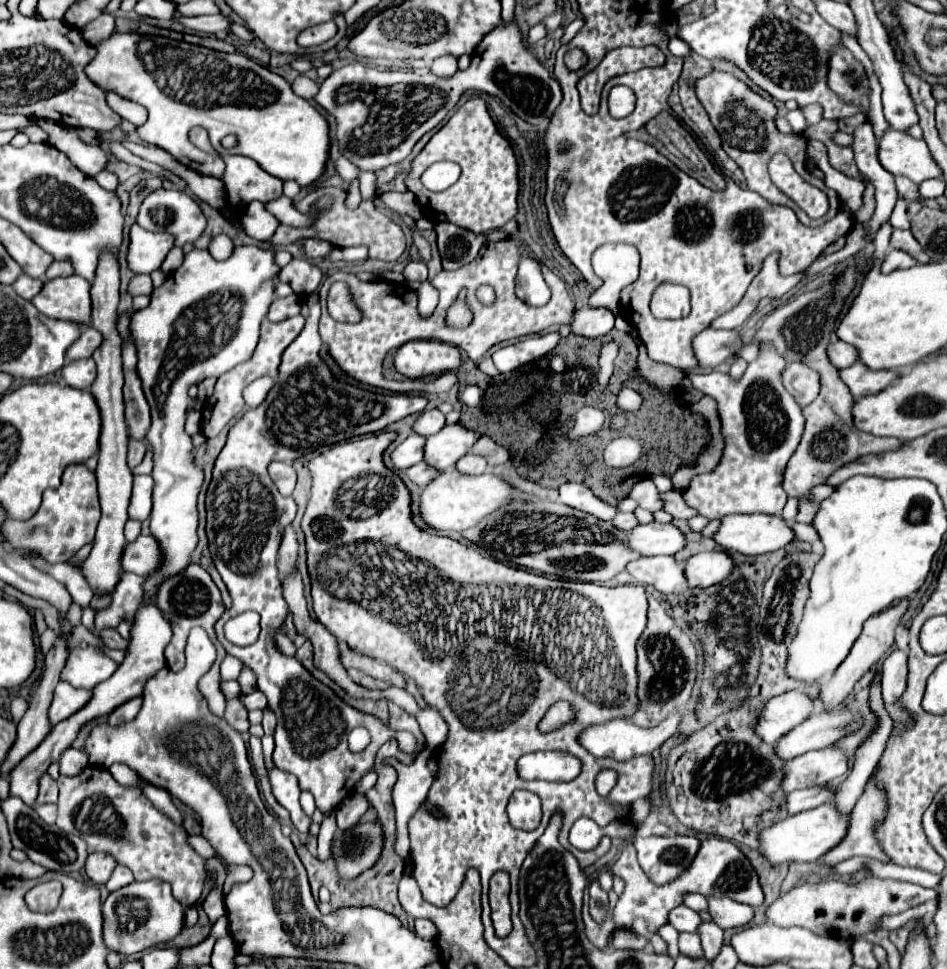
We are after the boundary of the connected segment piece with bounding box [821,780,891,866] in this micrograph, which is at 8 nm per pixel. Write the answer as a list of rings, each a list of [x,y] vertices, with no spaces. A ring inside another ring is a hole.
[[[869,780],[863,796],[857,800],[849,816],[849,830],[843,842],[839,842],[833,850],[829,850],[829,854],[825,854],[821,862],[825,866],[835,866],[853,856],[867,856],[877,858],[881,862],[891,862],[889,858],[885,858],[883,850],[873,838],[873,824],[877,824],[883,818],[883,814],[885,814],[885,794]]]

